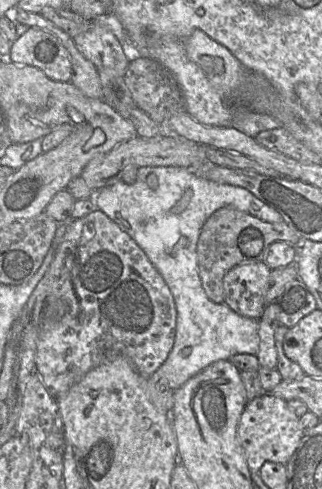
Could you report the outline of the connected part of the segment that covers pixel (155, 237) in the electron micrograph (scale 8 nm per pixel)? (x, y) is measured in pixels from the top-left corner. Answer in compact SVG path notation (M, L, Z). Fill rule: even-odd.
M177 166L139 167L137 180L127 184L120 180L98 189L91 201L145 252L169 287L177 310L173 347L161 366L172 389L219 360L235 354L256 355L259 350L258 319L243 317L224 303L211 301L198 273L197 241L207 218L223 207L233 207L268 222L282 222L281 215L245 188L207 180L190 169ZM155 174L158 186L152 189L146 178Z

